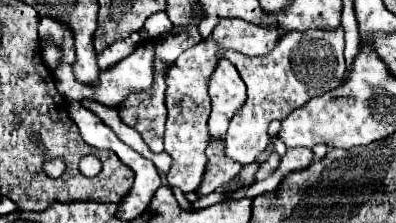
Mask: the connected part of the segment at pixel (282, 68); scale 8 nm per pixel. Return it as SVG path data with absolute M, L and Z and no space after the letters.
M304 30L288 32L278 40L272 54L250 58L234 50L222 52L222 58L230 60L240 72L246 84L246 102L236 110L234 120L226 132L226 154L240 162L254 162L270 144L268 124L272 120L284 120L294 108L304 106L310 98L338 88L344 74L344 30Z

